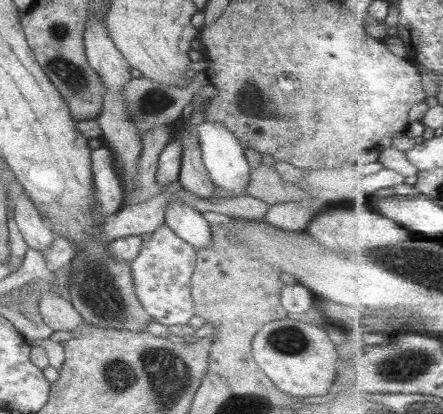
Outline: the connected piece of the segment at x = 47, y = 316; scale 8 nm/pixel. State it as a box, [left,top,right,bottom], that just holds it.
[37,291,84,332]

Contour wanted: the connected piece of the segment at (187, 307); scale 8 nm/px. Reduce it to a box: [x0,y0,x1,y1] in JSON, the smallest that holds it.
[128,222,196,326]

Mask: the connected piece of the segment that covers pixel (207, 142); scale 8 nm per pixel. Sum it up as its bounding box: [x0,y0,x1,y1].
[196,122,250,198]

